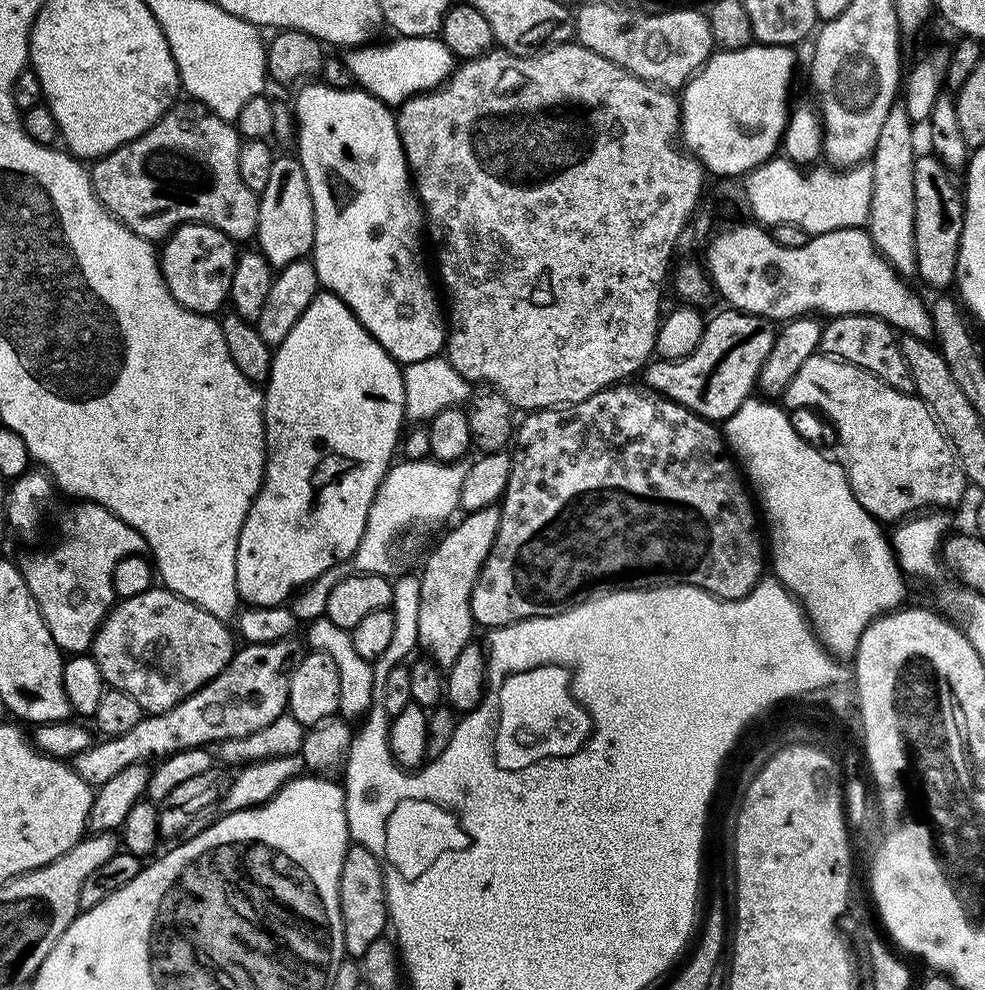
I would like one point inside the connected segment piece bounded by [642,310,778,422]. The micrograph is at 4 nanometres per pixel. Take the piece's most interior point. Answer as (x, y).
(720, 375)

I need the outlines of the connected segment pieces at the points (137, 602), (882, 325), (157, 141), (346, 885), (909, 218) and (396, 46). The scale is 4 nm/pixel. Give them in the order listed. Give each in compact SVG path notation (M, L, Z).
M153 586L146 590L146 594L134 594L134 598L125 600L117 599L108 611L108 617L96 629L90 654L98 662L98 670L102 670L107 687L130 694L130 698L134 698L134 702L138 702L145 713L155 714L170 710L209 684L228 665L238 647L238 641L232 637L228 627L225 621L210 614L210 610L202 610L202 606L174 594L169 588Z
M866 314L831 317L824 324L819 351L874 374L894 390L915 393L914 378L910 375L910 366L906 366L906 358L900 349L897 329L887 320Z
M191 98L185 99L185 101L185 104L183 102L173 104L157 124L150 126L150 130L146 130L138 138L134 138L118 150L99 157L91 165L90 175L94 194L100 199L102 206L110 215L117 216L127 228L134 234L141 236L143 240L163 241L168 233L173 232L180 224L205 224L206 226L214 226L218 230L222 230L222 234L226 234L234 241L251 241L255 237L256 227L258 226L258 206L260 201L257 193L252 192L250 186L246 186L246 182L242 182L242 174L238 174L238 150L242 143L242 137L229 121L223 120L218 114L211 112L205 104L199 104L199 102Z
M353 843L351 847L352 849L344 852L340 871L340 913L342 914L344 951L349 957L359 958L366 954L370 942L379 940L385 935L390 921L388 899L384 889L385 865L362 845Z
M903 103L893 104L886 122L878 133L870 163L874 170L874 194L870 202L870 218L866 231L874 246L901 277L911 277L916 270L914 258L914 162L918 155L916 140L912 137L914 125L906 114Z
M400 36L389 44L369 42L349 48L342 58L350 66L353 81L383 104L399 106L412 96L439 88L457 67L452 51L436 36Z

